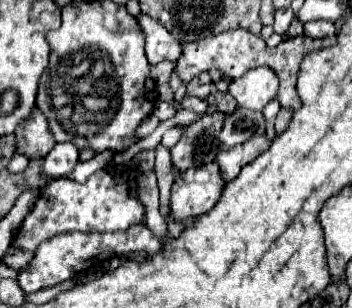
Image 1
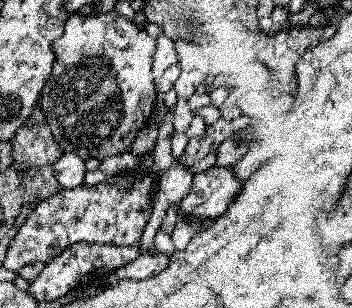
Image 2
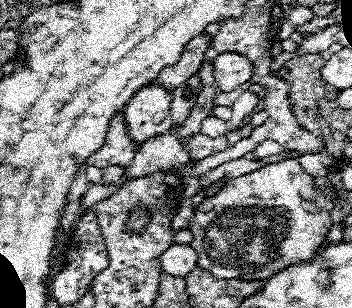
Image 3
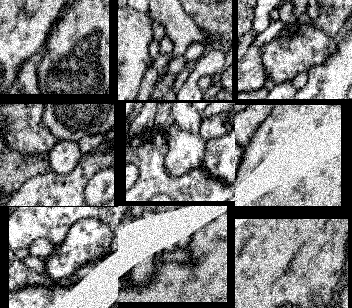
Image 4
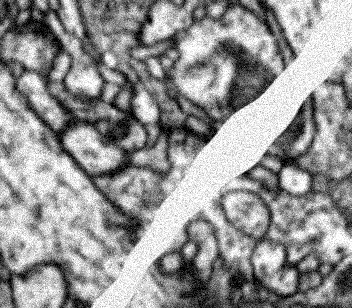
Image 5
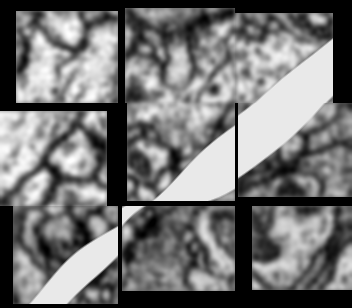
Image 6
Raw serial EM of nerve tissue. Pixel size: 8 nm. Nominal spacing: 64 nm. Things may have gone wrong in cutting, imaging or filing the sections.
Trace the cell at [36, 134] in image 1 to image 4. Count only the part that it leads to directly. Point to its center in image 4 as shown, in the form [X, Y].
[20, 120]

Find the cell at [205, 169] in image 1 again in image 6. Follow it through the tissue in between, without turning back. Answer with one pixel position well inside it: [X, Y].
[73, 157]

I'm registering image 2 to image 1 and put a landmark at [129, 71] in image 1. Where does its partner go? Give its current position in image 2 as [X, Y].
[132, 81]

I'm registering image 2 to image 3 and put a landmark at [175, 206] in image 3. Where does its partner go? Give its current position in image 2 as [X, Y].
[127, 169]

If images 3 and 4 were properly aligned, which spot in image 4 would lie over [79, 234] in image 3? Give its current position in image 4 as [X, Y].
[104, 245]

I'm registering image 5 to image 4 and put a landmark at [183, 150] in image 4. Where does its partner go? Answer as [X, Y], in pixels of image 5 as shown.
[158, 158]

